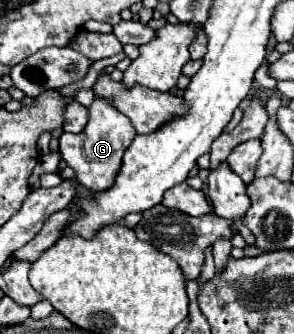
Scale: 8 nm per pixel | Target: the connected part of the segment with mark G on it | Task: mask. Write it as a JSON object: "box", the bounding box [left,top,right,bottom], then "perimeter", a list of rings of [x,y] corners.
{"box":[59,98,135,192],"perimeter":[[[95,98],[89,106],[89,122],[83,132],[67,134],[63,132],[59,138],[59,150],[67,166],[75,170],[75,180],[93,192],[109,190],[121,170],[123,154],[135,138],[135,128],[127,116],[123,116],[113,102],[107,98]]]}

